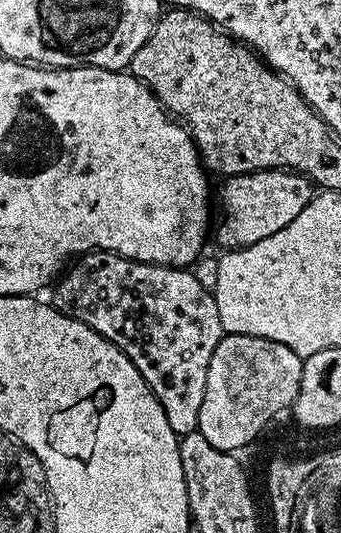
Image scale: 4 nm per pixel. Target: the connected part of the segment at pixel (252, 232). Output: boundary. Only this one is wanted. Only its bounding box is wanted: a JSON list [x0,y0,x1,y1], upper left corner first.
[213,168,316,250]

